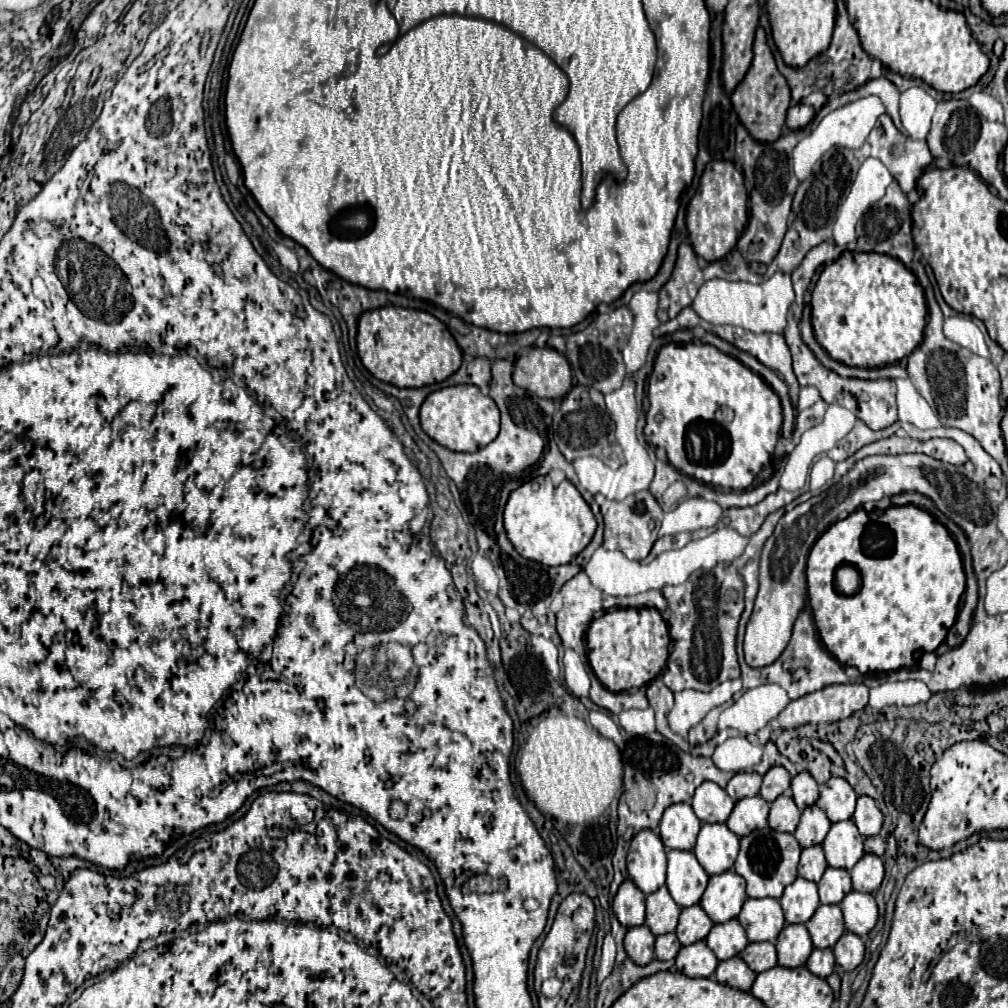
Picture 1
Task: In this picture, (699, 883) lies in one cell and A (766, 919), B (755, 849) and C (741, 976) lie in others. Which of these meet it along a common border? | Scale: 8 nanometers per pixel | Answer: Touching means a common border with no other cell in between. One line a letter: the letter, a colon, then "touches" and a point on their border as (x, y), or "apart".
A: apart
B: apart
C: apart

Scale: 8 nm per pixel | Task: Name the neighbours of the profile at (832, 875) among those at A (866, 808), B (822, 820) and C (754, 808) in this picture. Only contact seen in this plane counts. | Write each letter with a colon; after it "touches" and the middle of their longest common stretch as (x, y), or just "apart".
A: apart
B: apart
C: apart

